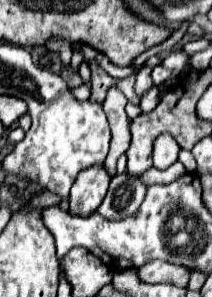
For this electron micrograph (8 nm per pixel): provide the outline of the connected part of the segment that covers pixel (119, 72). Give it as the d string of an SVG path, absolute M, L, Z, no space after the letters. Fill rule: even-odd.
M98 53L97 57L95 58L96 62L102 67L103 70L105 70L110 76L118 78L118 79L123 79L125 77L128 77L131 74L136 74L138 73L139 69L135 67L118 67L114 64L112 64L109 59L101 54Z

